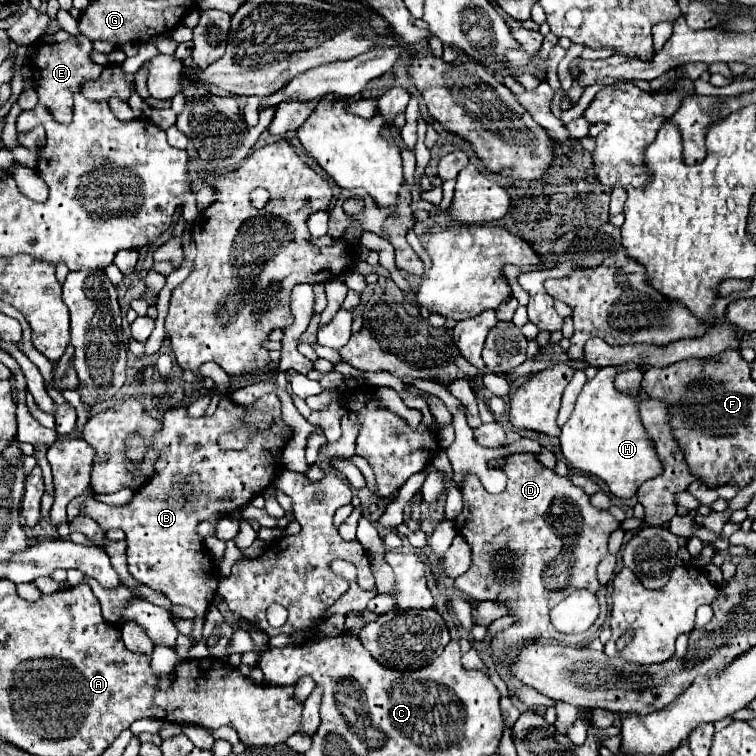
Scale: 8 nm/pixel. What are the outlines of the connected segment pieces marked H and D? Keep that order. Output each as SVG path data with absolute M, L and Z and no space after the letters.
M605 367L585 383L571 419L561 429L561 453L571 469L603 479L615 497L631 499L647 479L661 475L663 467L641 423L639 401L617 391L613 385L617 373L617 367Z
M521 453L521 455L509 455L501 469L507 473L509 483L507 489L501 495L491 495L483 489L477 475L467 475L467 479L461 485L463 493L463 511L459 519L455 521L457 531L467 539L473 551L473 565L467 573L455 579L455 587L461 593L467 593L475 601L495 601L505 603L513 609L513 615L519 617L519 623L513 627L501 631L495 641L491 641L491 647L495 655L507 649L517 649L529 641L545 638L561 641L563 635L551 625L549 611L563 601L567 595L579 589L587 589L599 597L601 603L601 615L597 623L591 627L591 631L597 631L605 617L607 617L607 589L597 581L597 565L607 555L607 541L613 531L619 529L619 521L609 511L599 511L589 503L589 495L575 487L567 477L555 475L551 469L543 467L535 461L533 453Z

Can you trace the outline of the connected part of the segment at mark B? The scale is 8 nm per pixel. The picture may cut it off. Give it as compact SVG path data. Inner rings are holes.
M275 393L259 397L251 407L237 405L231 397L225 397L211 417L199 419L187 415L189 403L191 401L183 401L161 415L161 429L159 435L155 435L159 459L155 461L155 473L147 481L147 487L139 487L131 501L121 507L87 499L81 505L81 511L97 521L103 531L115 527L125 531L129 573L135 581L167 595L175 605L187 605L195 611L191 641L197 643L201 639L207 607L211 605L219 583L219 567L213 555L209 555L205 539L197 533L197 525L211 517L223 517L243 509L249 505L251 497L273 485L281 469L285 469L281 453L287 443L279 439L279 431L291 431L291 427L281 419L281 403ZM255 409L269 409L275 421L279 421L279 429L273 427L271 431L259 433L243 451L221 451L217 437Z

